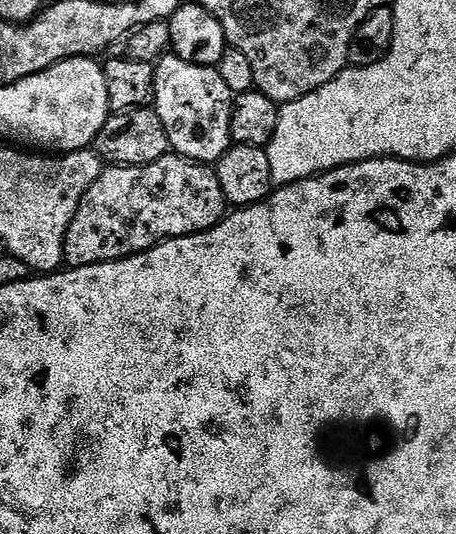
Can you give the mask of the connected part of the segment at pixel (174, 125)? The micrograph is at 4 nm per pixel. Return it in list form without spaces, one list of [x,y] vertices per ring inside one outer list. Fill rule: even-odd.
[[[175,56],[155,63],[156,92],[154,109],[166,128],[168,145],[181,158],[215,164],[233,145],[230,132],[233,95],[215,66],[199,66]]]

